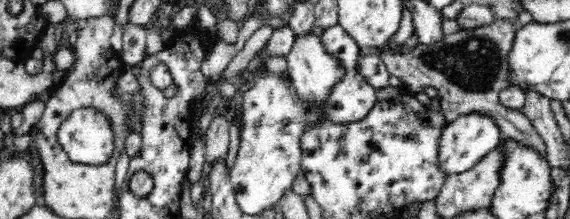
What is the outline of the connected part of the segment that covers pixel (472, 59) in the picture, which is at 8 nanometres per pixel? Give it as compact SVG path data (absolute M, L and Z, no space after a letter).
M499 16L490 26L461 29L444 41L431 45L419 42L412 48L403 48L388 43L384 47L368 49L366 53L377 54L386 63L391 75L406 82L405 90L411 94L417 94L426 86L433 86L438 91L438 98L443 104L441 112L448 123L471 112L482 112L496 121L503 140L515 140L547 160L546 141L536 131L528 115L501 104L499 100L500 92L513 85L508 54L516 34L512 24Z

